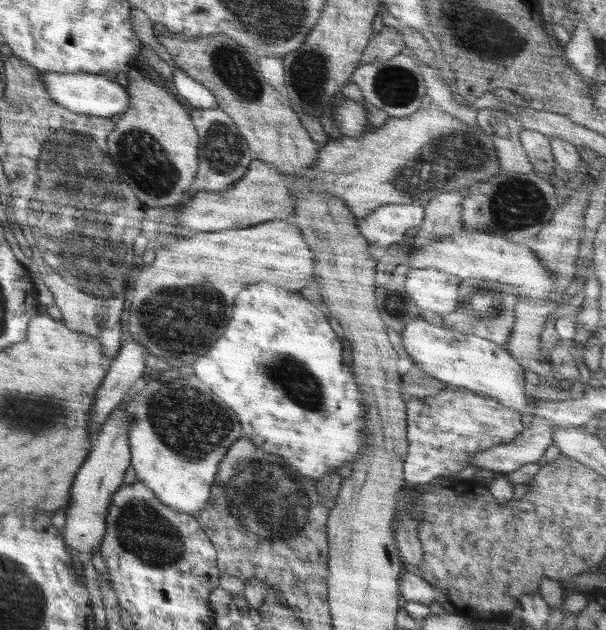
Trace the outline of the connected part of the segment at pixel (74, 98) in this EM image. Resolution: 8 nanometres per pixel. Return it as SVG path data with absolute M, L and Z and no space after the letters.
M43 72L41 80L45 80L45 90L49 92L53 101L75 113L111 118L117 113L127 111L129 107L129 92L125 90L125 86L121 86L103 74Z

